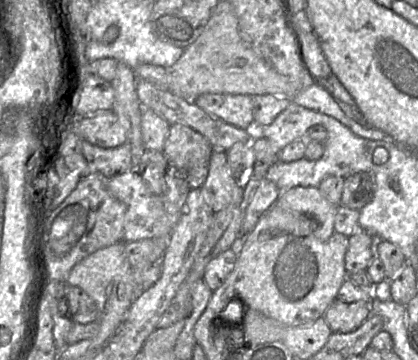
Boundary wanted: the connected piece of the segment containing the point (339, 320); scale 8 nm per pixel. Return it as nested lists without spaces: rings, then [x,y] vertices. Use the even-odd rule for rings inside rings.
[[[335,300],[323,318],[332,333],[349,333],[356,330],[371,314],[370,302],[345,303]]]

